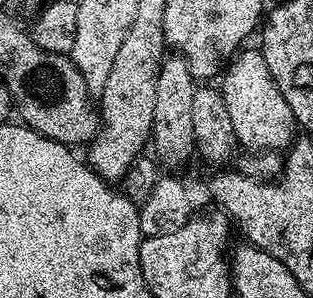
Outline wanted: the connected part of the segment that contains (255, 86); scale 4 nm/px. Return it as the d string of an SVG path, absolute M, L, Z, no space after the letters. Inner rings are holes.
M240 49L226 63L221 74L223 99L225 108L229 111L229 121L233 123L235 141L247 152L282 151L290 147L296 137L297 123L293 116L293 108L289 108L285 96L281 96L281 88L277 88L277 80L273 80L273 72L269 72L269 64L265 64L262 49L247 49Z

